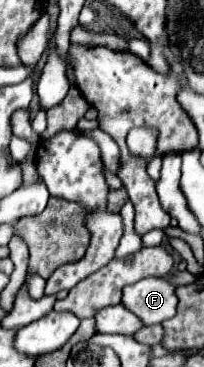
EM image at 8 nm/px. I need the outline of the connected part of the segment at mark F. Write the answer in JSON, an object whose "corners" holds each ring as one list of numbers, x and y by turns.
{"corners":[[148,277,122,291,122,305,136,313,144,325,156,325,176,315,176,285,168,277]]}

